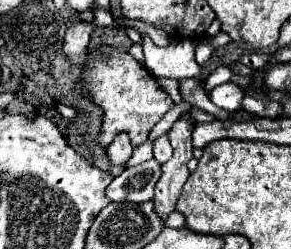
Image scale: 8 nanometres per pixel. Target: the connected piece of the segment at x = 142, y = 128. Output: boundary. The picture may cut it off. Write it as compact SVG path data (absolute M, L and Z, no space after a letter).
M97 47L91 49L91 55L93 59L89 61L89 67L79 87L85 87L91 101L105 111L99 145L107 147L121 131L129 133L131 143L135 147L141 145L147 139L153 125L173 107L171 97L155 83L153 75L147 69L143 69L129 53L121 53L115 47Z

